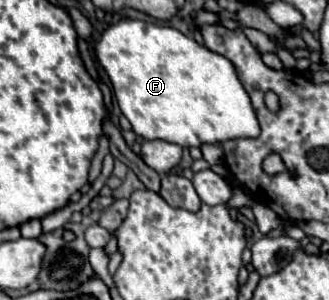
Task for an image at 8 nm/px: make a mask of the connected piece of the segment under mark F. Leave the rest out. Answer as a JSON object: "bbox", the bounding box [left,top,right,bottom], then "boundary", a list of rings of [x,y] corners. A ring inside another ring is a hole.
{"bbox":[95,20,261,146],"boundary":[[[121,20],[109,26],[95,46],[99,64],[111,78],[115,98],[121,112],[131,122],[133,132],[145,140],[167,140],[179,146],[221,144],[235,138],[257,138],[261,128],[257,114],[251,106],[251,98],[243,88],[235,66],[221,54],[197,44],[191,36],[181,34],[171,26],[157,26],[141,20]]]}

